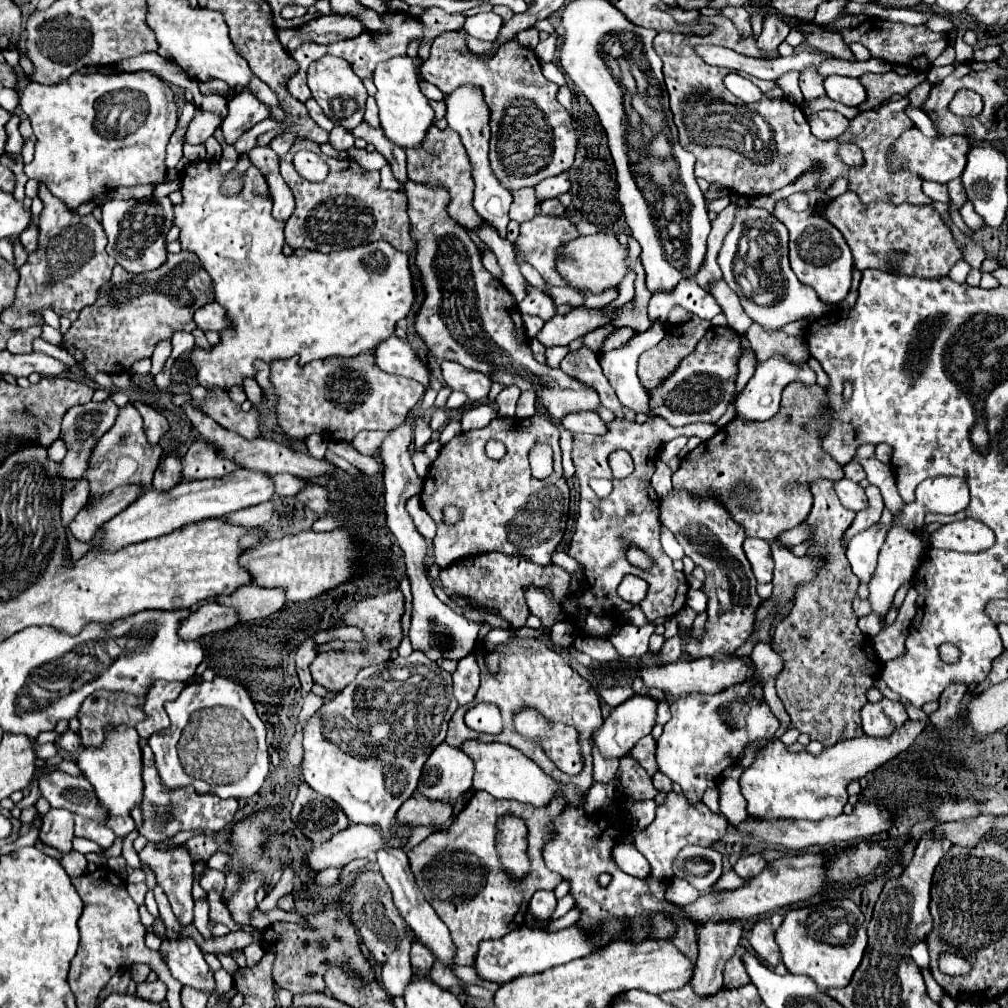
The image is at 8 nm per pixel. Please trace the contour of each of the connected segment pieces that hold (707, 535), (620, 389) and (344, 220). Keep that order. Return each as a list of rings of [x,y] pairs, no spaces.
[[[672,489],[660,501],[660,521],[674,533],[676,541],[684,547],[686,557],[690,557],[706,573],[706,583],[702,587],[702,591],[708,595],[706,633],[700,639],[692,636],[692,624],[697,614],[689,606],[686,605],[675,615],[678,623],[686,627],[684,653],[688,653],[692,659],[712,657],[716,653],[734,653],[752,635],[754,617],[762,603],[756,593],[754,573],[742,549],[746,539],[744,527],[734,523],[716,495],[698,497],[676,489]]]
[[[652,325],[648,331],[638,333],[636,337],[630,339],[630,343],[618,351],[602,353],[600,355],[600,365],[604,375],[608,377],[610,385],[614,387],[620,403],[634,413],[644,413],[648,419],[654,417],[650,405],[648,405],[648,395],[642,391],[642,385],[636,375],[636,363],[642,351],[658,345],[666,335],[664,325]]]
[[[294,143],[294,147],[290,149],[290,153],[286,153],[282,159],[280,159],[280,173],[282,173],[282,177],[284,177],[284,181],[288,183],[288,187],[292,189],[292,193],[294,193],[294,199],[296,199],[296,209],[294,209],[294,213],[292,213],[292,217],[286,221],[286,243],[292,247],[292,249],[312,249],[312,251],[320,251],[320,253],[334,253],[334,251],[342,251],[342,249],[352,249],[352,247],[358,247],[358,245],[368,245],[368,243],[374,243],[374,241],[378,241],[378,239],[384,239],[384,241],[388,241],[394,249],[398,249],[398,251],[402,251],[402,253],[410,253],[410,251],[414,251],[416,249],[416,241],[412,239],[412,235],[410,235],[410,219],[408,219],[408,213],[406,213],[406,193],[398,193],[398,191],[386,191],[386,189],[380,189],[380,173],[378,171],[366,171],[366,169],[362,169],[356,161],[352,161],[352,159],[332,159],[332,157],[326,157],[326,159],[330,159],[330,175],[322,181],[322,183],[312,183],[312,181],[306,181],[304,177],[300,177],[298,173],[296,173],[296,169],[294,169],[294,165],[292,165],[292,157],[294,157],[294,153],[296,151],[300,151],[302,149],[302,145],[304,145],[304,149],[306,149],[306,145],[308,145],[308,149],[310,151],[320,151],[320,147],[316,145],[316,143]]]

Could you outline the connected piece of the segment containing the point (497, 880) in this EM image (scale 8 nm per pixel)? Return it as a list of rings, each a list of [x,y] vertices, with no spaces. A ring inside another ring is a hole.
[[[479,790],[448,831],[436,831],[408,851],[410,867],[420,891],[450,929],[452,941],[458,949],[456,965],[474,965],[480,941],[500,939],[502,935],[522,927],[530,897],[538,889],[556,889],[556,885],[562,881],[560,875],[556,877],[552,871],[548,871],[542,859],[542,843],[546,843],[550,837],[550,823],[558,813],[562,813],[562,809],[562,803],[552,803],[548,809],[542,809],[495,799],[488,792]],[[504,813],[514,813],[528,825],[528,855],[532,875],[530,879],[524,879],[524,883],[512,883],[504,875],[494,849],[496,821]]]

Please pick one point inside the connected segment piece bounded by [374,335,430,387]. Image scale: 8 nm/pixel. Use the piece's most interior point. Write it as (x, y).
(394, 355)

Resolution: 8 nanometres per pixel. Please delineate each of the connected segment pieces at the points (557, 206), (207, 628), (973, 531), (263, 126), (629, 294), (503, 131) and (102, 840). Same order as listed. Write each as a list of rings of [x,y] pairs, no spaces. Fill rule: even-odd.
[[[546,199],[546,201],[540,203],[540,211],[544,215],[556,215],[556,217],[560,217],[564,213],[564,205],[558,199]]]
[[[210,601],[204,603],[196,613],[192,613],[186,619],[186,623],[182,623],[180,635],[182,639],[200,639],[206,633],[230,629],[236,623],[240,623],[240,619],[234,607],[226,607],[216,601]]]
[[[948,523],[930,535],[930,545],[954,551],[986,551],[994,545],[994,533],[984,523]]]
[[[264,119],[262,123],[258,123],[256,127],[252,127],[250,131],[246,131],[246,133],[238,139],[238,143],[234,145],[236,153],[238,153],[238,155],[248,155],[248,151],[252,151],[252,149],[256,147],[258,135],[262,135],[262,133],[266,133],[266,131],[270,131],[270,129],[276,129],[276,127],[282,127],[282,123],[272,121],[272,119]]]
[[[630,271],[623,279],[621,284],[619,285],[619,294],[618,297],[609,303],[612,304],[625,304],[629,302],[635,295],[634,282],[636,279],[636,274],[633,271]]]
[[[452,31],[452,33],[442,33],[440,37],[436,37],[432,43],[432,55],[428,61],[424,61],[422,71],[424,71],[424,79],[430,81],[432,85],[436,85],[440,89],[446,87],[444,93],[454,91],[454,87],[460,87],[460,83],[478,83],[484,89],[486,103],[492,111],[492,117],[490,117],[490,127],[492,127],[490,163],[492,163],[492,169],[494,169],[498,181],[506,189],[516,191],[522,187],[534,187],[546,177],[568,171],[574,163],[574,153],[576,153],[576,133],[572,127],[572,117],[558,103],[558,99],[556,99],[558,85],[550,83],[542,75],[540,61],[534,55],[534,51],[528,47],[522,47],[518,41],[510,41],[498,51],[498,55],[494,55],[494,59],[490,59],[488,63],[482,63],[480,59],[474,59],[464,53],[466,45],[464,45],[462,35],[466,35],[466,33]]]
[[[76,815],[76,819],[74,819],[74,835],[94,841],[102,849],[110,847],[114,843],[114,839],[116,839],[116,835],[112,833],[111,829],[96,823],[96,821],[90,821],[86,817],[80,817],[80,815]]]

